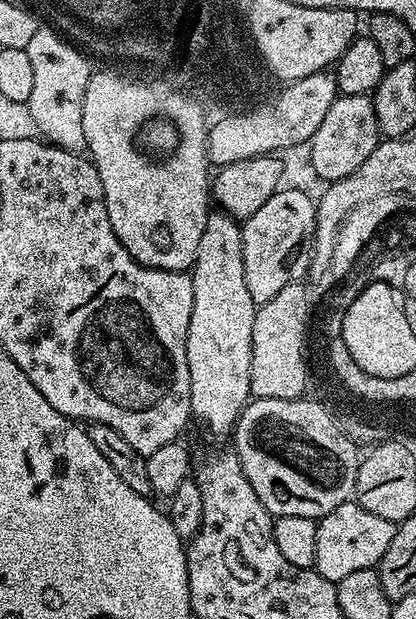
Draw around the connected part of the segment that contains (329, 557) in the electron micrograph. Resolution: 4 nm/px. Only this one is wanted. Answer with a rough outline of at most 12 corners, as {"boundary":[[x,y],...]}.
{"boundary":[[349,502],[321,516],[315,570],[376,568],[396,524]]}

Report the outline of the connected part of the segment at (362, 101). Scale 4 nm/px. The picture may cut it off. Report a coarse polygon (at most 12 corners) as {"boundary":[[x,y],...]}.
{"boundary":[[337,95],[307,151],[317,178],[354,174],[381,139],[372,96]]}

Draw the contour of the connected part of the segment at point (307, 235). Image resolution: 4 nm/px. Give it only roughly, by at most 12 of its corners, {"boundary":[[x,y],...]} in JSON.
{"boundary":[[284,186],[240,229],[257,306],[297,279],[317,201]]}

